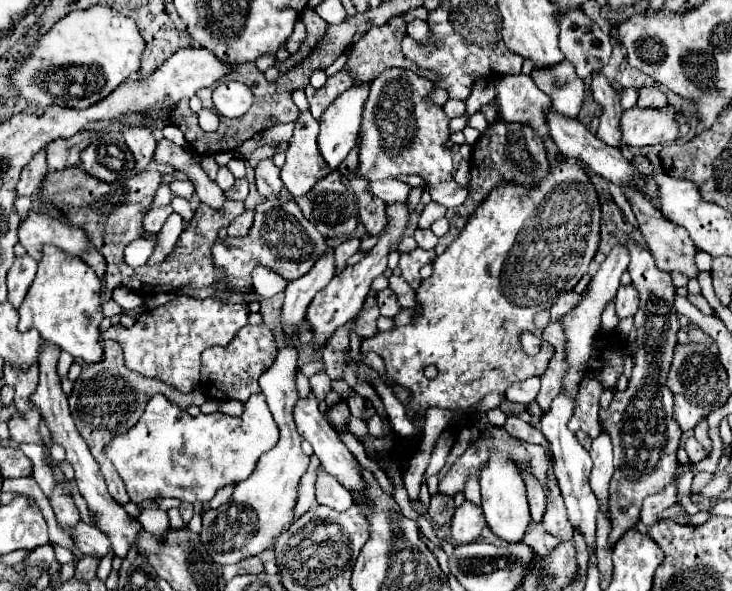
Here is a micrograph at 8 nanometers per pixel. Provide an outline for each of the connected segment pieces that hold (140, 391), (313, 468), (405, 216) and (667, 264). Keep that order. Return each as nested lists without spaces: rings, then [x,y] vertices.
[[[103,341],[103,349],[105,349],[105,359],[99,363],[89,363],[83,365],[83,371],[79,375],[79,379],[75,381],[73,393],[69,397],[69,409],[71,415],[75,419],[75,425],[81,433],[81,437],[87,441],[93,457],[97,459],[97,463],[101,465],[101,473],[105,477],[105,483],[109,487],[109,493],[115,501],[119,501],[121,505],[129,503],[129,495],[125,491],[125,485],[121,481],[121,477],[113,471],[113,467],[109,465],[109,459],[103,455],[103,447],[117,435],[117,433],[125,433],[133,423],[139,421],[141,413],[145,411],[145,405],[149,401],[149,397],[153,397],[155,393],[163,393],[165,397],[169,397],[169,401],[173,401],[175,405],[179,405],[181,409],[187,409],[189,405],[203,405],[207,401],[205,393],[201,389],[195,389],[193,393],[177,393],[177,389],[157,381],[157,379],[149,379],[149,377],[141,377],[139,373],[133,373],[131,369],[125,367],[123,363],[123,353],[121,353],[121,345],[117,341]]]
[[[311,455],[311,463],[307,473],[301,477],[301,485],[299,485],[299,493],[297,493],[297,505],[293,511],[293,521],[297,521],[303,513],[309,511],[309,507],[315,505],[315,479],[317,479],[317,469],[319,469],[319,459],[315,455]]]
[[[391,203],[391,205],[387,205],[387,217],[389,217],[387,233],[379,237],[379,241],[371,249],[371,253],[363,261],[359,261],[357,265],[351,265],[341,275],[333,277],[333,281],[325,289],[321,289],[321,293],[317,293],[317,297],[311,301],[311,305],[307,309],[307,321],[313,327],[313,333],[315,333],[313,343],[315,345],[323,345],[333,335],[333,331],[337,327],[347,325],[359,313],[359,309],[363,307],[363,301],[365,301],[365,297],[367,297],[367,293],[371,289],[371,283],[379,275],[385,273],[385,269],[387,269],[387,255],[389,255],[391,247],[397,243],[401,231],[405,229],[405,225],[409,221],[409,213],[407,213],[405,203]]]
[[[625,189],[625,195],[627,195],[631,209],[639,221],[639,231],[655,259],[655,265],[661,271],[677,271],[677,273],[687,275],[689,279],[695,279],[699,273],[699,269],[693,261],[693,255],[697,249],[695,249],[693,241],[689,241],[689,235],[685,233],[685,229],[681,229],[679,225],[669,225],[669,221],[665,221],[665,217],[661,217],[659,209],[655,209],[647,197],[641,197],[641,193],[629,193],[629,189]]]

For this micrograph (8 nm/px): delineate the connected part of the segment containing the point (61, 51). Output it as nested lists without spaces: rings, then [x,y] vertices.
[[[95,5],[83,11],[71,11],[57,21],[55,27],[39,39],[31,59],[15,69],[13,83],[29,103],[41,105],[41,109],[45,109],[45,105],[87,109],[139,71],[143,51],[145,39],[131,17],[111,7]]]

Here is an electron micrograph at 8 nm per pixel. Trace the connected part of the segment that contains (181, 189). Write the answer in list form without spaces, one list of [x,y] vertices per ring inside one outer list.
[[[173,181],[171,189],[177,197],[183,197],[187,201],[193,197],[193,183],[191,181]]]

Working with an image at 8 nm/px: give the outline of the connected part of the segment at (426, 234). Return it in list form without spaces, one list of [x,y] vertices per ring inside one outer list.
[[[417,229],[413,237],[421,249],[435,249],[437,245],[437,237],[429,229]]]

